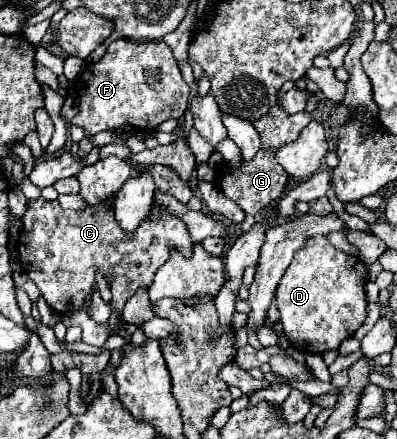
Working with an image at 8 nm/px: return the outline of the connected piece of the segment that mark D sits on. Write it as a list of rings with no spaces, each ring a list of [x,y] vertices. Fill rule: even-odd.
[[[315,236],[299,248],[277,286],[277,310],[281,314],[279,324],[283,326],[285,338],[299,352],[337,350],[345,338],[365,320],[365,282],[367,266],[337,248],[333,248],[325,236]]]

